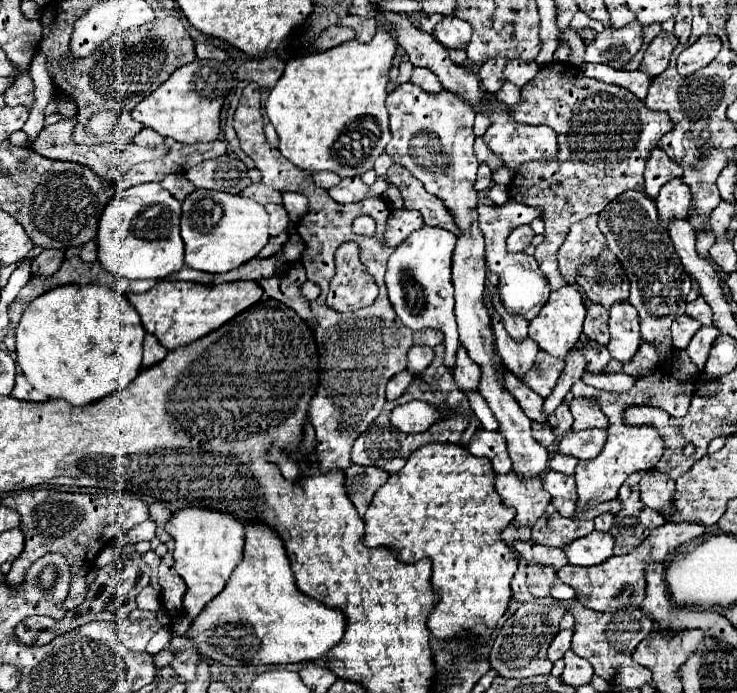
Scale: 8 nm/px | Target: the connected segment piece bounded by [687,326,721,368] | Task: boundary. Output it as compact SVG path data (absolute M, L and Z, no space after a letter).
M703 326L693 338L691 338L691 344L687 346L687 354L691 356L691 360L703 368L705 362L707 362L707 354L711 350L711 344L715 342L715 338L719 336L721 332L715 328L715 326Z

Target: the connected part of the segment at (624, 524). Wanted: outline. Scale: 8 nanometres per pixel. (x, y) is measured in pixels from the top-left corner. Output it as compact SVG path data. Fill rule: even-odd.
M635 472L631 478L623 482L619 488L619 500L623 504L623 510L615 516L611 534L615 538L615 556L623 556L637 548L653 528L659 528L665 524L665 518L653 510L647 508L639 500L639 480L645 472Z

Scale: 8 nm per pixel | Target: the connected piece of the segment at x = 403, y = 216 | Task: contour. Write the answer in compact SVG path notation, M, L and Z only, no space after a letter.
M393 210L389 220L387 220L387 228L383 232L383 246L391 246L397 248L403 240L409 238L411 232L419 230L423 226L423 218L419 216L417 210Z

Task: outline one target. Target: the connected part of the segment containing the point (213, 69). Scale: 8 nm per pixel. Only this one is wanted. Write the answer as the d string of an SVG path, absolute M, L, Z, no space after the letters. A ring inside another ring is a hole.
M195 60L175 70L167 82L163 82L147 100L143 100L133 110L133 118L153 128L161 136L169 136L177 142L193 144L217 140L221 132L221 108L231 84L233 74L225 62Z

